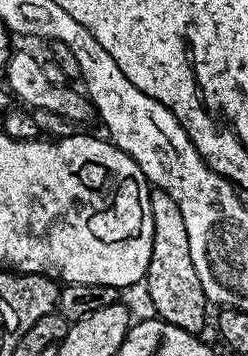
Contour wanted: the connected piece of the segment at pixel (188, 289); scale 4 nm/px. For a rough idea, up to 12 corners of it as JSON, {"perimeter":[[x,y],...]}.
{"perimeter":[[151,187],[157,319],[201,333],[208,301],[172,194]]}

